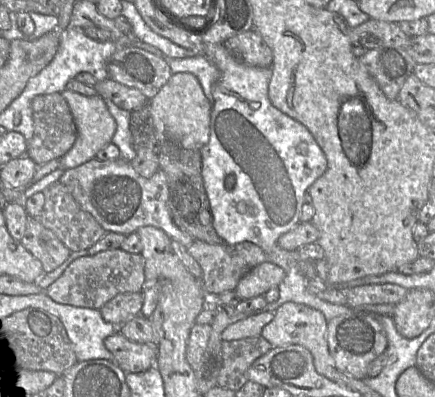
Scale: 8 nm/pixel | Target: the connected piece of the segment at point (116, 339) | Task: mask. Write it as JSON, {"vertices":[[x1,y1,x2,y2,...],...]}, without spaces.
{"vertices":[[120,330,107,337,104,344,113,354,113,360,125,372,144,372,156,366,157,347,133,342]]}

